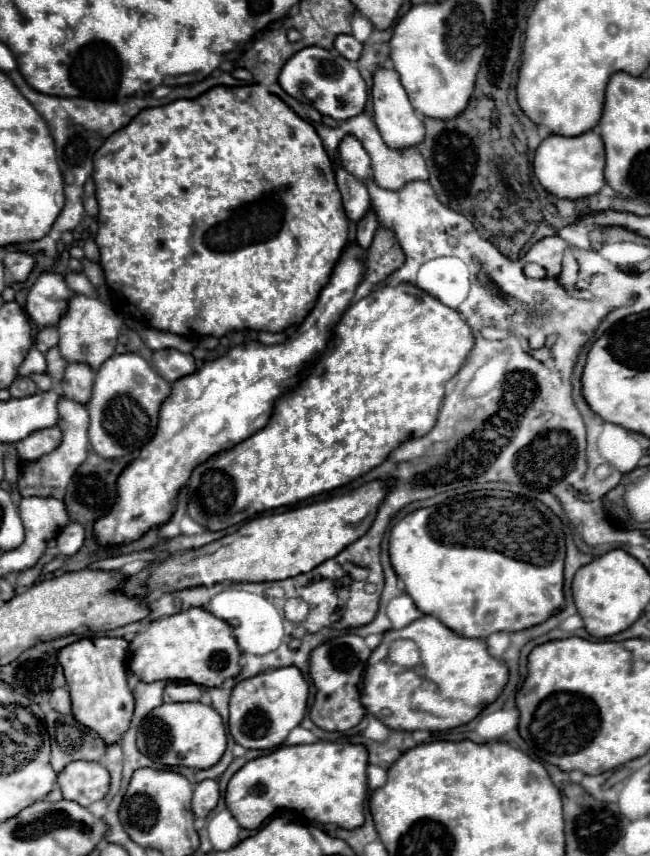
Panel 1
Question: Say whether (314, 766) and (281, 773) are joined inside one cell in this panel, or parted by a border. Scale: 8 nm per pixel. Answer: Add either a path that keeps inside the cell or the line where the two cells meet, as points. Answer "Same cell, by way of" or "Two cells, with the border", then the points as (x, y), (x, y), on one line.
Same cell, by way of (316, 767), (312, 775)

